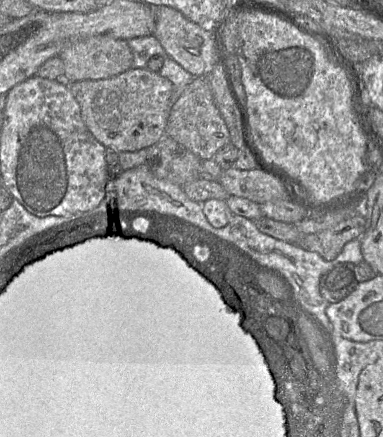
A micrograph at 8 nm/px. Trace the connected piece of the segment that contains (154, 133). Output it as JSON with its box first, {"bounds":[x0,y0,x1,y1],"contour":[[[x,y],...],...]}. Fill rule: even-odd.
{"bounds":[68,68,173,153],"contour":[[[131,68],[107,79],[70,82],[68,87],[80,106],[86,127],[105,148],[118,153],[135,152],[166,136],[173,85],[158,72]]]}

